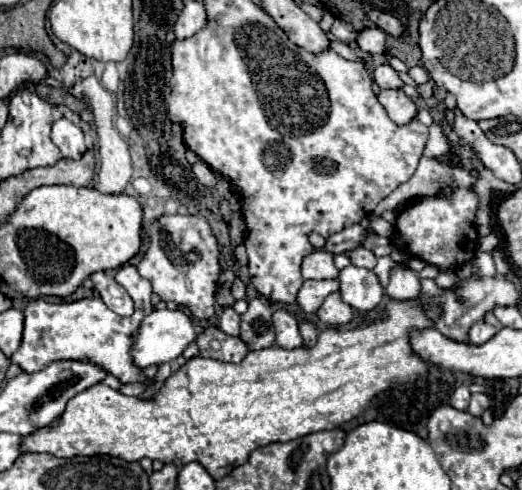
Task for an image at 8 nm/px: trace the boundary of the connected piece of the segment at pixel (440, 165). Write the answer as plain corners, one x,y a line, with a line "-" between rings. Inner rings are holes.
422,156
418,170
410,178
410,182
404,182
402,186
398,186
398,190
394,190
394,194
386,196
374,208
374,214
380,216
386,210
394,212
400,204
404,204
416,196
438,194
446,188
466,188
466,186
472,186
474,182
476,182
476,178
472,174
468,174
466,170
454,168
454,166
450,166
438,158

